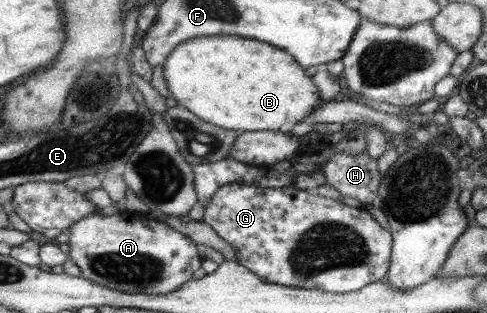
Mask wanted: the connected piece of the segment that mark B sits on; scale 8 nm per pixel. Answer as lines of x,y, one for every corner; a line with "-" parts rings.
212,35
181,43
163,65
164,79
177,103
216,127
237,132
286,130
321,104
319,88
295,56
246,35

